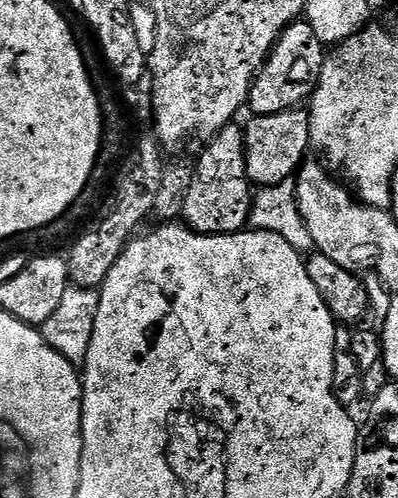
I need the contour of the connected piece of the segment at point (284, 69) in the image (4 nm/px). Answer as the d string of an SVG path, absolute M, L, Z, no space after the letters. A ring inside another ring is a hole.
M306 22L290 24L279 36L275 49L251 85L250 111L256 116L268 116L306 105L319 84L324 59L325 46L321 38L313 34L313 26Z

